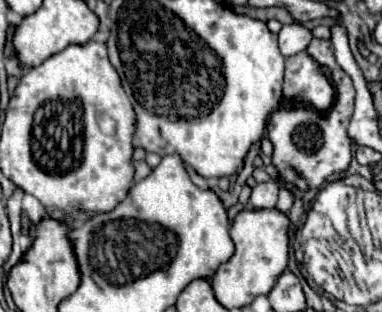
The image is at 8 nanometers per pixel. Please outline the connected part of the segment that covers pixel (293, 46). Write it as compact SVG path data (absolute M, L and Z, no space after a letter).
M291 24L291 26L283 26L279 32L279 50L283 56L295 56L299 52L303 52L311 40L311 32L301 26L301 24Z

